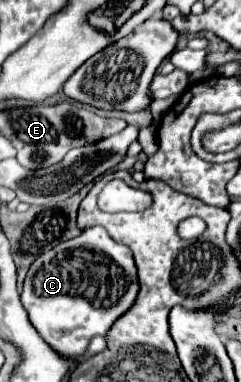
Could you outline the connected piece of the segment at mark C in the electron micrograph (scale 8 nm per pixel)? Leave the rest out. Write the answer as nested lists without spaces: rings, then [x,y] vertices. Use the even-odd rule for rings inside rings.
[[[94,226],[84,230],[80,236],[62,242],[60,246],[40,254],[28,270],[20,300],[28,312],[32,326],[56,352],[74,360],[82,360],[90,338],[108,332],[112,322],[124,310],[128,310],[128,306],[132,306],[136,298],[136,290],[138,290],[138,276],[136,276],[136,266],[130,248],[114,242],[104,228]]]

